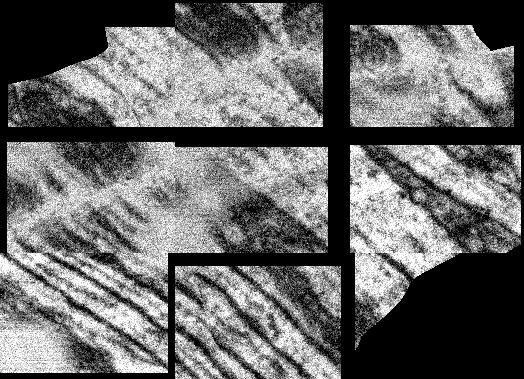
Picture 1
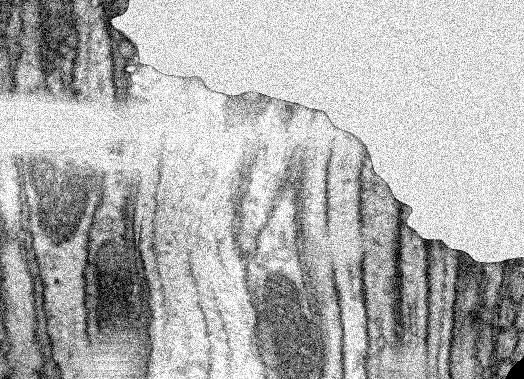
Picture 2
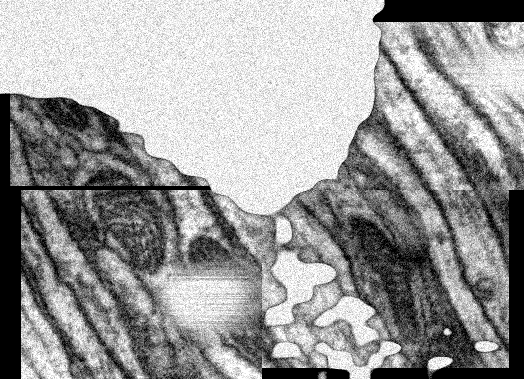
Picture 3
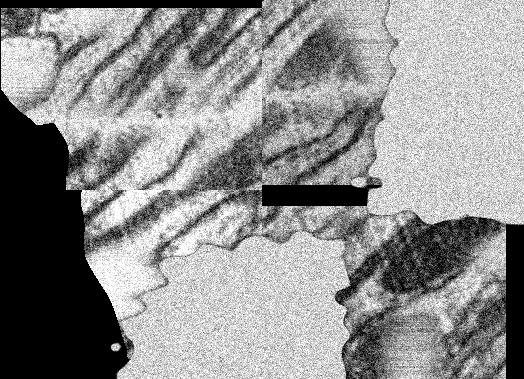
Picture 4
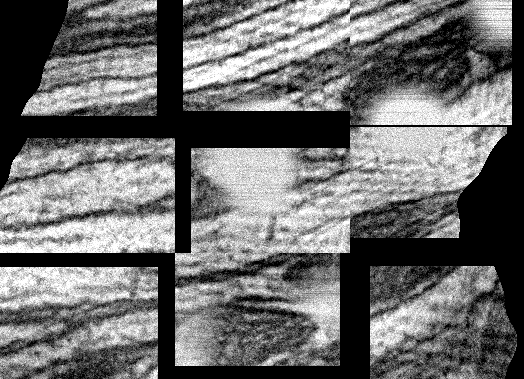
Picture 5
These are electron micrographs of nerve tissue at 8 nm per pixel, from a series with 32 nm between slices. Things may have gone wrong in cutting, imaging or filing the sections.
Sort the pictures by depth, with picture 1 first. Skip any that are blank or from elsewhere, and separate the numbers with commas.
1, 2, 5, 4, 3

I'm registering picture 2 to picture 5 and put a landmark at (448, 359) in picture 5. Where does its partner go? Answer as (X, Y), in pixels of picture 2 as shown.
(23, 350)

